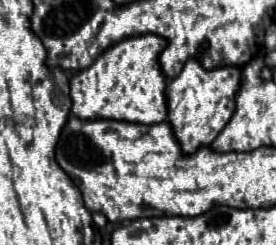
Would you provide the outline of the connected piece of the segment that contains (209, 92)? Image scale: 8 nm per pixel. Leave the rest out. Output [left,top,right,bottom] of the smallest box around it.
[168,57,242,153]

